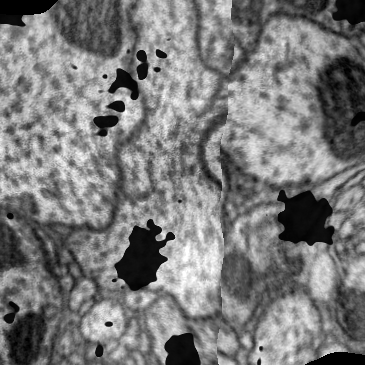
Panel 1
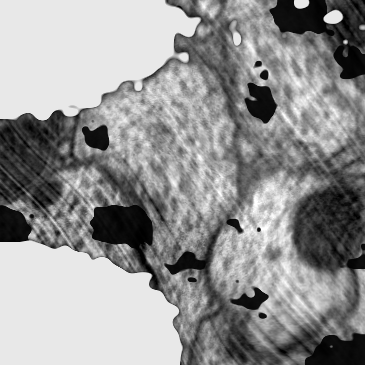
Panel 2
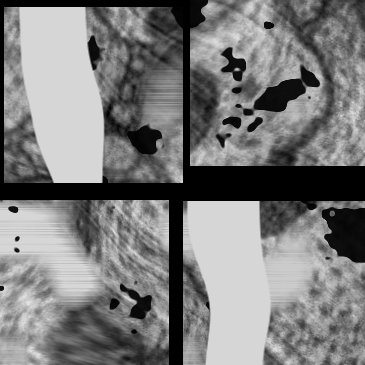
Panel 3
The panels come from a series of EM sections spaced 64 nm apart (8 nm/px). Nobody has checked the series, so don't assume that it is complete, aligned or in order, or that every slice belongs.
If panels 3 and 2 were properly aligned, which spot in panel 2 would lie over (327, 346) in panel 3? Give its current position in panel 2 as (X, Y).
(84, 226)

